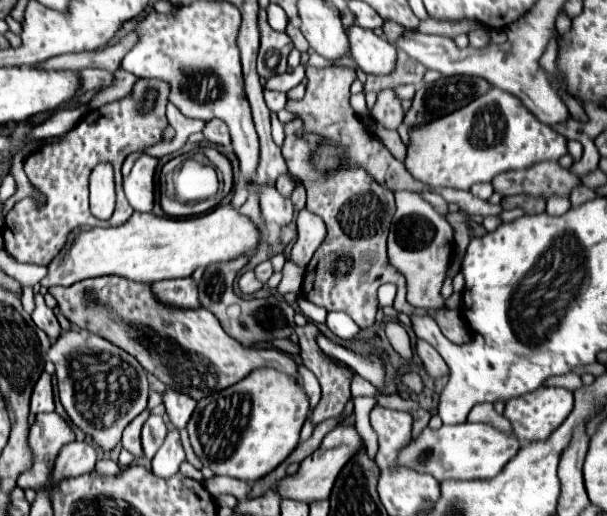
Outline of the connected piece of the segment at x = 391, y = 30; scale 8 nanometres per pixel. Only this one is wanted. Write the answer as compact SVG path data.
M384 21L384 35L388 37L388 41L390 43L394 43L394 37L402 37L402 33L408 33L408 31L412 31L412 29L402 29L400 25L394 25L392 21Z

